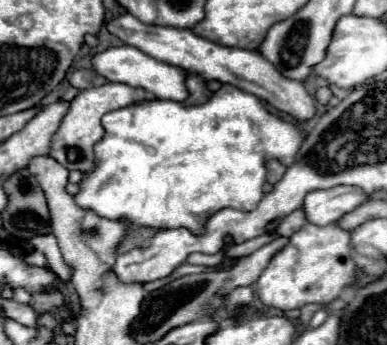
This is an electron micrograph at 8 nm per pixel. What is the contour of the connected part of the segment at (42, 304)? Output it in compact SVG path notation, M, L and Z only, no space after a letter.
M59 290L43 292L43 294L33 294L29 306L35 310L35 314L43 316L45 312L51 312L55 308L65 308L65 298L63 298L63 294L59 294Z

